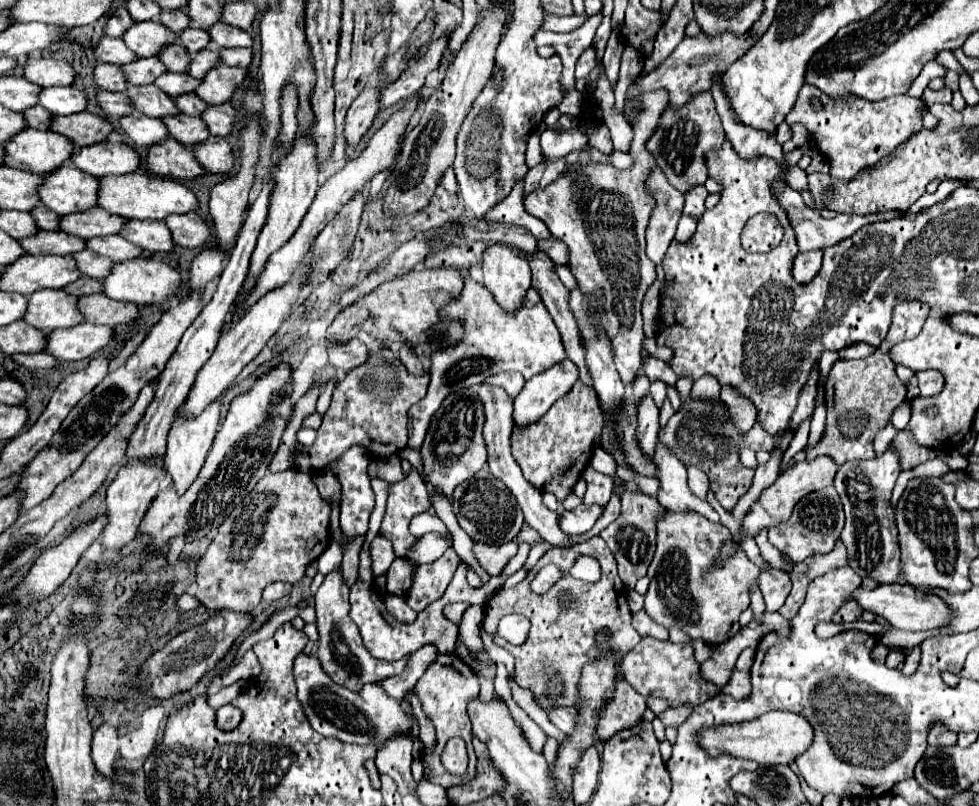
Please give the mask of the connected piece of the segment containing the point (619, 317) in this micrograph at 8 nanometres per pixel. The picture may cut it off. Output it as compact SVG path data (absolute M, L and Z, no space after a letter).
M660 91L644 99L644 115L640 115L636 127L632 127L632 169L618 171L604 163L588 163L576 171L562 173L546 189L538 189L524 199L526 211L544 221L554 239L560 239L570 247L572 275L576 277L580 291L590 297L592 315L610 339L614 365L624 385L634 383L642 365L644 331L640 309L648 285L656 279L654 263L644 253L644 231L656 207L646 183L650 171L656 167L656 159L646 149L646 141L658 129L662 111L664 95L660 95Z

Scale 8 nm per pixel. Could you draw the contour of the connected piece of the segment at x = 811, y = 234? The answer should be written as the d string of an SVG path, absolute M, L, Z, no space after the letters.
M774 179L774 183L772 183L772 195L778 199L778 203L780 203L780 207L784 209L784 211L788 211L786 215L788 215L788 219L790 219L790 225L792 225L792 229L794 229L794 235L796 235L796 241L798 241L798 247L800 247L800 251L812 251L812 249L816 249L816 247L830 247L832 243L838 243L840 239L846 239L846 237L850 237L850 235L854 235L854 231L856 229L860 229L860 227L864 227L864 225L868 225L868 223L872 223L872 221L886 221L886 219L892 219L892 217L898 217L898 215L902 215L902 213L898 213L898 211L880 211L880 213L870 213L870 215L836 215L834 219L824 219L824 217L820 217L820 213L818 211L812 211L812 209L808 209L808 207L804 207L804 201L800 199L800 193L798 191L794 191L792 187L788 187L786 183L784 183L784 179Z

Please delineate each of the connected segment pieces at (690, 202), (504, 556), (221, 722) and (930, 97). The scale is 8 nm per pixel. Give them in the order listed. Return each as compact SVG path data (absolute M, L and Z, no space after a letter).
M702 185L700 187L694 187L692 191L688 191L686 205L684 205L684 215L690 215L694 219L700 219L702 213L706 211L706 207L704 207L706 197L708 197L708 191Z
M512 541L508 545L500 545L500 547L492 547L492 545L484 545L484 543L474 543L474 555L478 557L478 561L482 563L482 567L490 573L490 575L502 575L502 569L506 567L506 563L518 553L518 543Z
M234 705L220 707L220 709L218 709L218 717L216 717L216 721L218 721L218 727L220 727L220 729L228 729L228 731L232 731L234 727L240 725L240 721L242 721L242 711L236 709Z
M926 89L926 105L934 105L934 103L950 103L952 95L950 91L930 91Z

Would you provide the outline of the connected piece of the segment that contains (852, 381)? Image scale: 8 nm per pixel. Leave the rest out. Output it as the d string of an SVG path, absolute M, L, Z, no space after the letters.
M882 341L876 353L866 359L838 359L834 363L826 381L826 431L822 441L808 451L808 459L826 455L832 457L836 465L842 465L850 459L876 457L872 447L874 435L886 427L886 423L890 423L892 411L906 399L906 385L898 379L894 363L888 357L890 347L892 345L888 341Z

